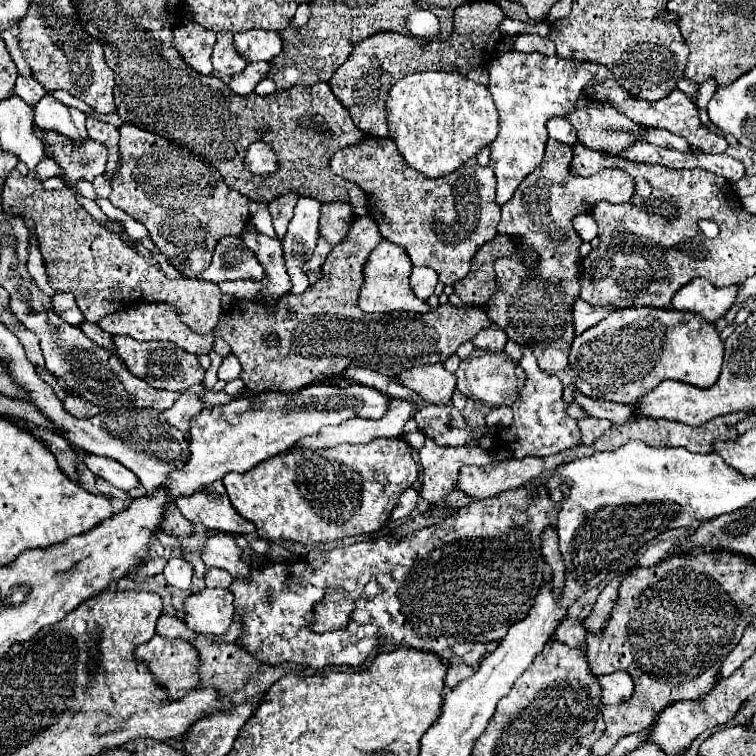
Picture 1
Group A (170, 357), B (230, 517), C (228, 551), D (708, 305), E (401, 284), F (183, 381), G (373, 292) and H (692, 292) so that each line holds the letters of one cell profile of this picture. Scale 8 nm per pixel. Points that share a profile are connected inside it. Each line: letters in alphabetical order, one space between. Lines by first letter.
A F
B
C
D H
E G

